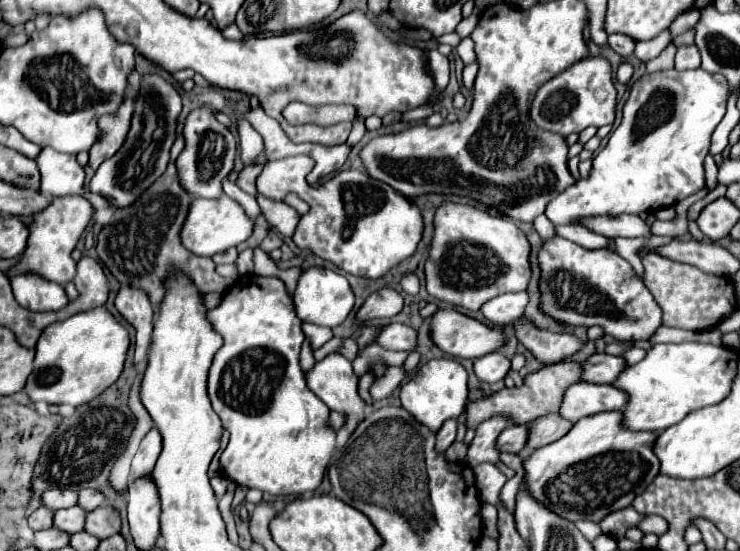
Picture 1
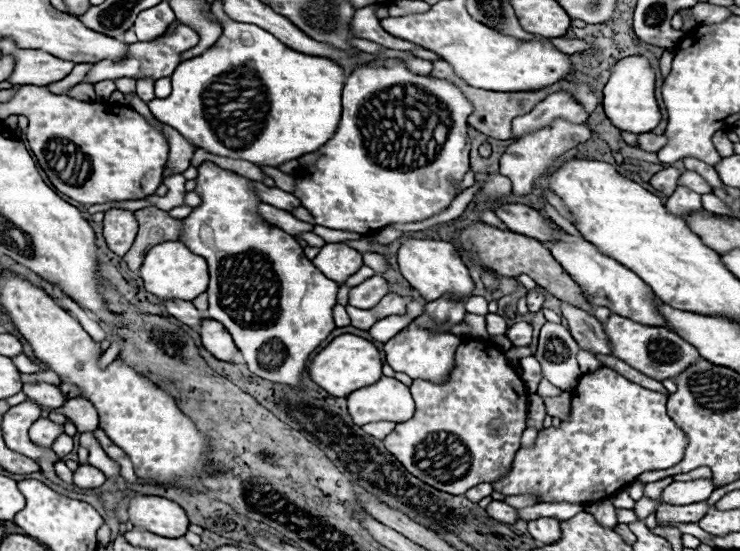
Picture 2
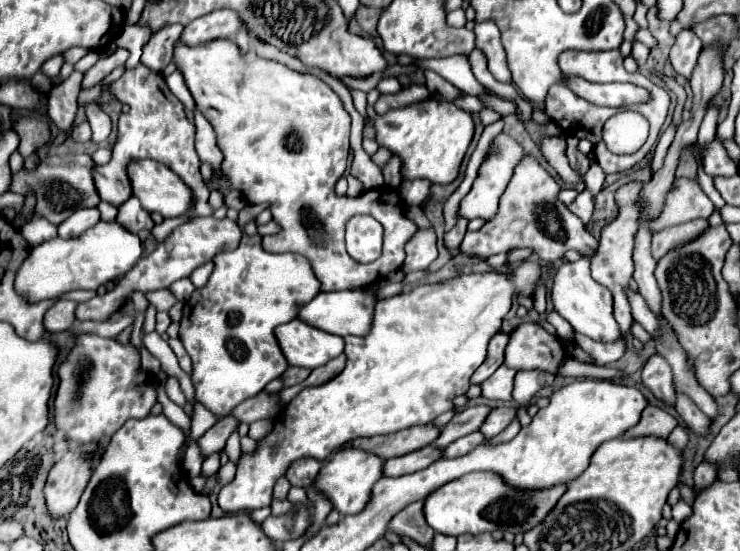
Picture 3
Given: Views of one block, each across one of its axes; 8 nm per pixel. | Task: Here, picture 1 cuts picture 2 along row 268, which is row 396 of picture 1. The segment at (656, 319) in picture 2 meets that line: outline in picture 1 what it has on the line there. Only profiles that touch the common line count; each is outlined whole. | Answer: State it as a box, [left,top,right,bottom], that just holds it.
[560,382,628,424]

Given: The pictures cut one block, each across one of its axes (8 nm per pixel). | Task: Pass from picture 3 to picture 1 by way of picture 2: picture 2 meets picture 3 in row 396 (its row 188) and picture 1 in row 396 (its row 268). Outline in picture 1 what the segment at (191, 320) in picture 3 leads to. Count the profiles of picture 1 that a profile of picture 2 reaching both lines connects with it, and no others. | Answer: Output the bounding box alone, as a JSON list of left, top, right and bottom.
[208,274,336,496]

